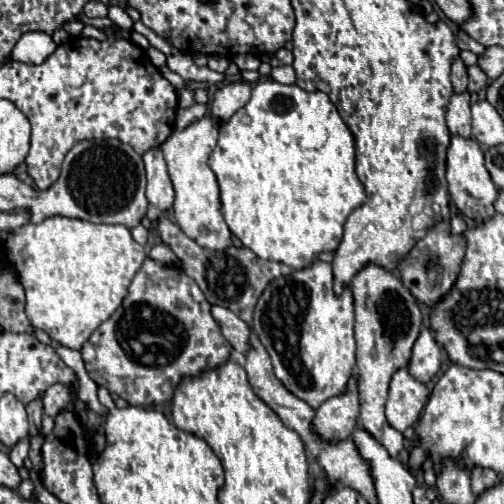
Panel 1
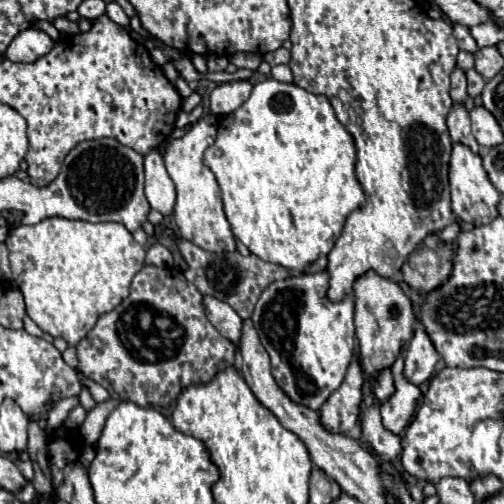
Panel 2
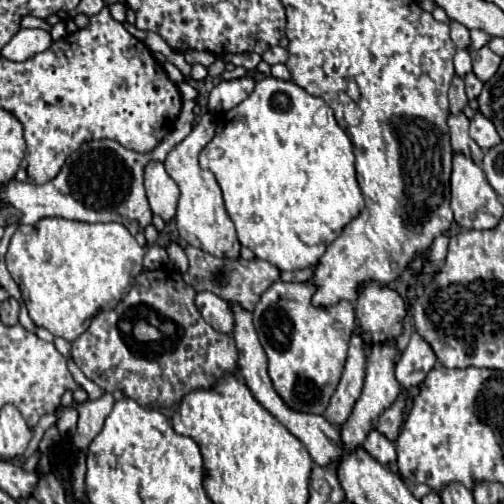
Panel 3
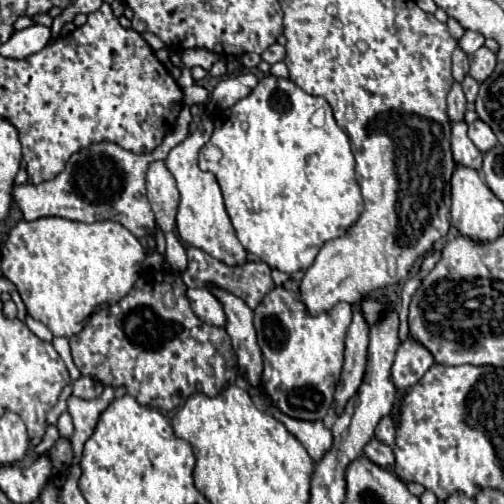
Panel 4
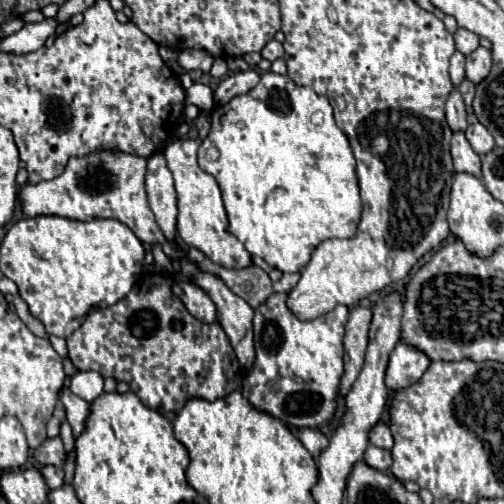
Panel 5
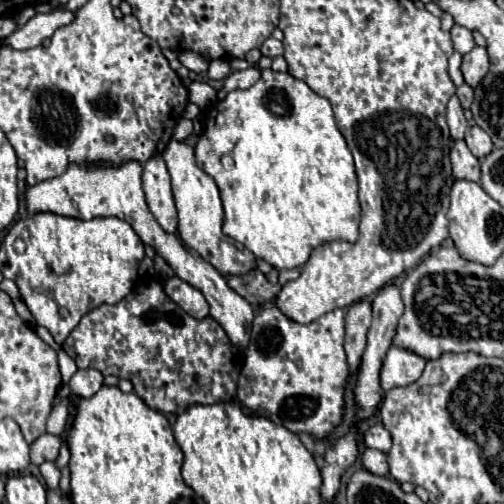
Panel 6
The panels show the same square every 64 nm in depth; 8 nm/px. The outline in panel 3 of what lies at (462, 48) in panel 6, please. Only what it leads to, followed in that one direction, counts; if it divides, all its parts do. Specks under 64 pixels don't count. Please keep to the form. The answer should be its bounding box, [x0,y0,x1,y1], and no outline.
[468,30,490,50]

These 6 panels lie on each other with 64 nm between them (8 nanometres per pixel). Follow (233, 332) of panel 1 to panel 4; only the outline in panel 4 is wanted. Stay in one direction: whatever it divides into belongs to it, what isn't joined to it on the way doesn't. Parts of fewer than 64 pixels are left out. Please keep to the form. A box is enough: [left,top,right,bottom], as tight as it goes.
[186,288,226,328]

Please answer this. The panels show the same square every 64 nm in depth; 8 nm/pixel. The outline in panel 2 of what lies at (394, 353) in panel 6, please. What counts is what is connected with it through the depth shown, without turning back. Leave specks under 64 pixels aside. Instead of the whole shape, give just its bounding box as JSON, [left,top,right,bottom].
[404,322,440,386]

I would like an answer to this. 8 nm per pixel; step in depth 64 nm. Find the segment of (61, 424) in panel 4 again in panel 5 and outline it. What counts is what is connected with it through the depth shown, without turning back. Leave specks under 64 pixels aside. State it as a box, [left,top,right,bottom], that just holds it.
[60,420,74,458]

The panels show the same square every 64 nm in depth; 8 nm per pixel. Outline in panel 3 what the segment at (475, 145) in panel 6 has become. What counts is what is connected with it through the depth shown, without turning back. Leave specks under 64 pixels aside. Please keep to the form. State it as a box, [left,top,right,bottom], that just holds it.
[470,112,502,150]

